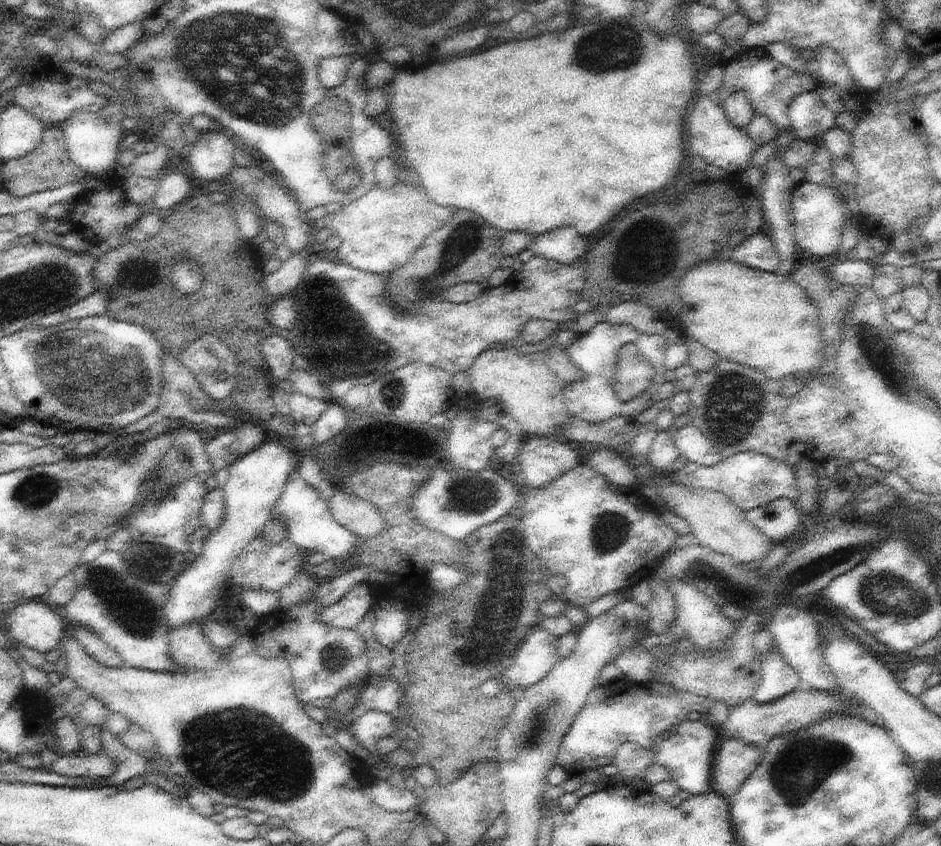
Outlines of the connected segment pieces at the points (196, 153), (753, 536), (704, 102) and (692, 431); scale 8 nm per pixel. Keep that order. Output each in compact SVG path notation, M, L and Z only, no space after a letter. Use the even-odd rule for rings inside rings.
M221 129L203 130L202 138L190 146L185 153L190 158L193 175L200 180L218 180L231 173L236 166L232 160L234 144L226 136L230 136Z
M647 462L635 470L639 485L656 485L659 493L665 498L668 508L681 518L684 518L696 537L696 542L702 547L728 556L738 563L764 560L772 551L774 543L764 535L740 508L737 508L725 495L709 489L690 489L683 485L672 483L672 469L665 472L653 472Z
M698 95L696 106L688 120L688 136L692 145L687 147L689 155L697 155L708 165L715 165L724 169L730 176L745 172L751 167L752 154L756 151L757 143L747 134L744 128L734 125L724 112L723 106L714 96Z
M691 423L676 431L674 438L678 451L698 465L710 467L721 462L718 450L708 441L708 438Z

